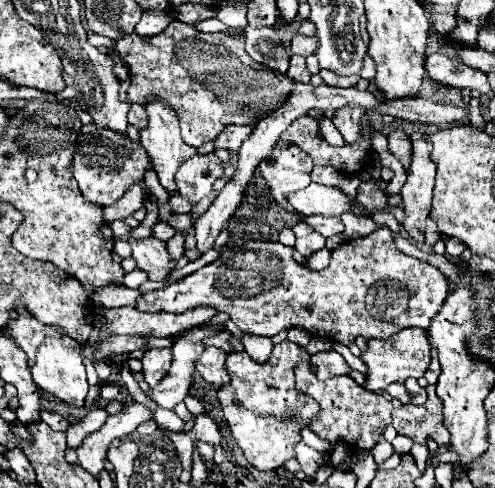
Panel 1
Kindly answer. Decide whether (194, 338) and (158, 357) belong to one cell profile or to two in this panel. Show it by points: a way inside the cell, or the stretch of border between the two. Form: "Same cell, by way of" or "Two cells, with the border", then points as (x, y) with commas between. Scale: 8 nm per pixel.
Two cells, with the border (152, 389), (167, 376), (167, 372), (171, 368), (173, 361), (172, 348)

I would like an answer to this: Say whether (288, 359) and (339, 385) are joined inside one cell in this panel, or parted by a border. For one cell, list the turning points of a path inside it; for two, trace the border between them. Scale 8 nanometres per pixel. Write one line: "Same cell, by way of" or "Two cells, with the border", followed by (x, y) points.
Two cells, with the border (316, 418), (320, 412), (319, 403), (316, 403), (314, 398), (311, 398), (311, 396), (296, 387), (295, 367), (301, 362), (310, 362)

